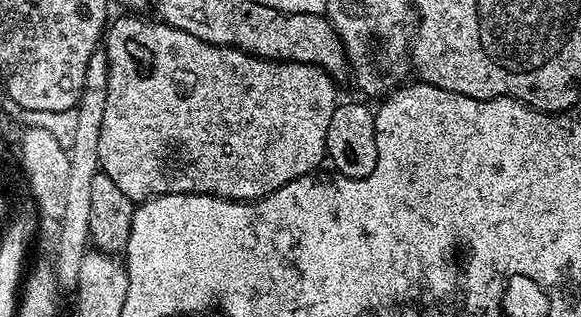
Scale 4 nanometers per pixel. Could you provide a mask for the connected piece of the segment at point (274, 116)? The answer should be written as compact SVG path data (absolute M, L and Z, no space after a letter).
M145 16L129 17L133 18L117 18L114 22L112 19L112 21L108 23L103 35L103 49L109 61L109 75L107 76L107 100L103 108L103 128L99 132L99 156L97 157L100 173L111 176L111 181L118 186L119 192L123 192L123 196L127 196L135 204L146 202L148 198L157 198L161 194L210 194L213 198L229 198L232 202L255 202L258 198L266 198L271 192L283 188L283 184L287 184L299 176L314 173L314 171L320 167L317 165L319 165L321 161L323 163L326 161L325 145L327 144L327 127L331 124L331 112L335 112L335 108L339 104L339 97L337 98L338 83L334 81L328 72L320 70L317 66L303 64L302 62L271 62L268 58L257 58L254 54L248 54L247 52L236 50L230 46L207 44L203 40L199 40L179 28L168 26L166 22L160 20L148 22L147 19L141 18Z

